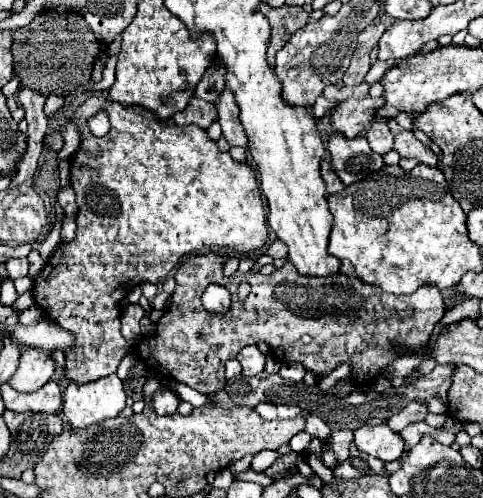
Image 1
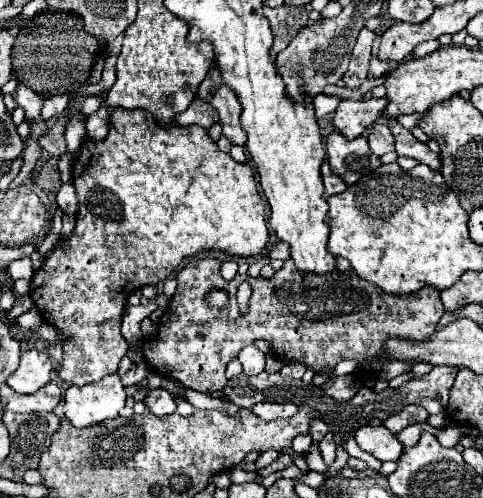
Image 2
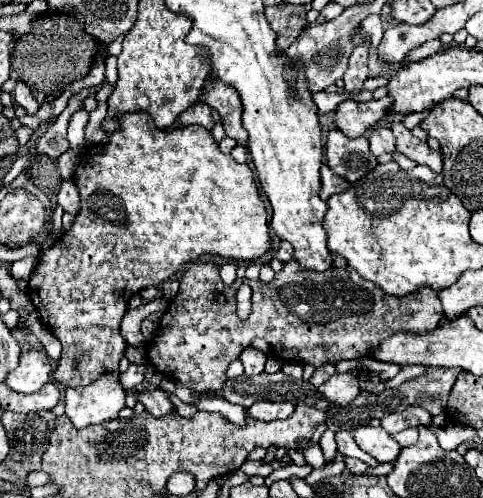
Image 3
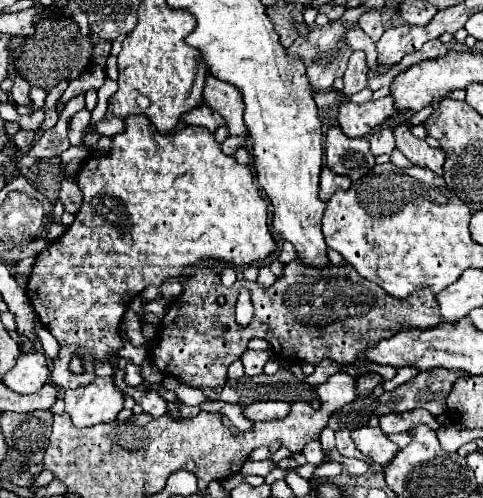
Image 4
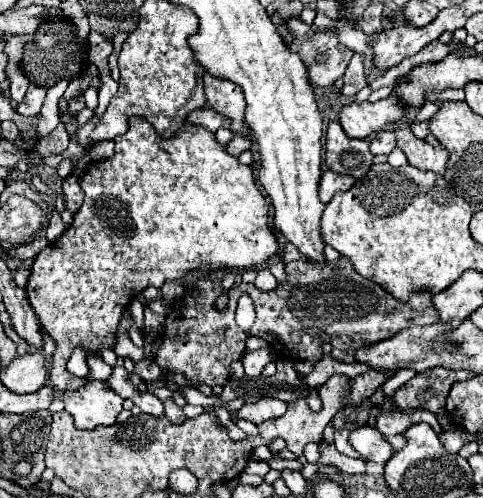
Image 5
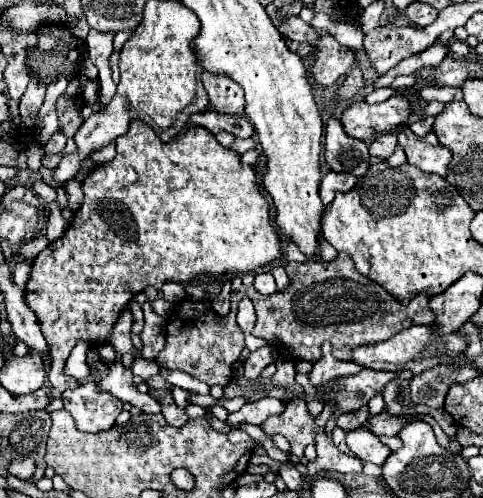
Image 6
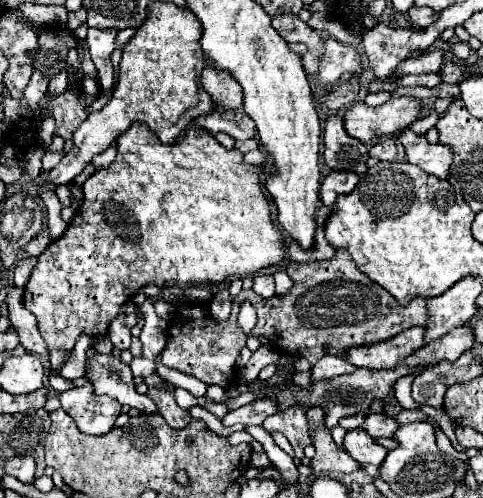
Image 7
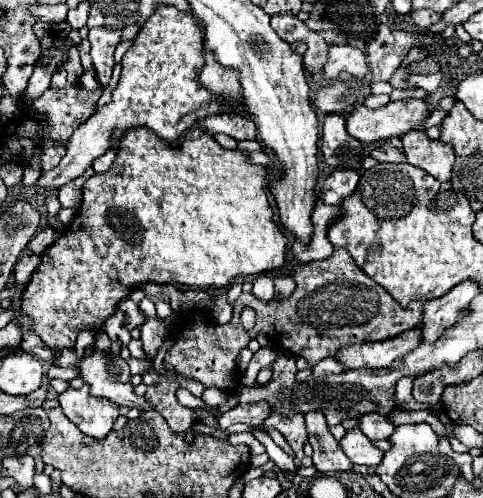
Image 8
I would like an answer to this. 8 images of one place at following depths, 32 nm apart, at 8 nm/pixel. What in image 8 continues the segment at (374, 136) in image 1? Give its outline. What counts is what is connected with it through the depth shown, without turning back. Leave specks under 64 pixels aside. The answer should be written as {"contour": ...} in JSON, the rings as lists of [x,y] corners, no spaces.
{"contour":[[[384,142],[384,144],[380,144],[378,148],[374,148],[374,150],[370,152],[370,156],[376,158],[378,162],[396,162],[396,164],[406,162],[406,156],[404,156],[396,146],[392,146],[390,142]]]}

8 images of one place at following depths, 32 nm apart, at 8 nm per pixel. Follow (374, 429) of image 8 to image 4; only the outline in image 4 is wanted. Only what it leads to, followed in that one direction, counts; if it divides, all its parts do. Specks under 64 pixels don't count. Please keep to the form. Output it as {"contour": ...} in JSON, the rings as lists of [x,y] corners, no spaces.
{"contour":[[[408,410],[408,412],[394,412],[394,414],[384,414],[378,418],[380,420],[380,430],[384,434],[396,434],[396,432],[406,432],[414,428],[416,424],[428,424],[432,430],[440,430],[440,424],[430,412],[424,410]]]}

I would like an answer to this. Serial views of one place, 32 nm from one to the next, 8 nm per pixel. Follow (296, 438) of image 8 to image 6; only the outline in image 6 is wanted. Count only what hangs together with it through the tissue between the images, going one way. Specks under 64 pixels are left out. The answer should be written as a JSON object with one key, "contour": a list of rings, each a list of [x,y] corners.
{"contour":[[[304,400],[290,402],[282,414],[270,416],[262,424],[262,428],[270,436],[272,434],[282,434],[290,442],[292,454],[296,454],[298,458],[302,458],[304,456],[304,448],[314,442],[316,432],[318,430],[324,430],[326,420],[328,420],[328,416],[330,416],[332,410],[334,410],[334,406],[330,408],[326,404],[322,414],[318,418],[312,418],[308,414],[308,408],[306,408],[306,402]]]}

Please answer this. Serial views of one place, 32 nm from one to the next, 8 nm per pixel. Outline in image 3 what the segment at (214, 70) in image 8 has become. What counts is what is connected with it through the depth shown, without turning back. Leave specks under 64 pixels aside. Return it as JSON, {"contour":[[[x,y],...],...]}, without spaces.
{"contour":[[[216,78],[210,80],[210,84],[204,88],[204,92],[206,94],[202,94],[202,100],[222,116],[226,136],[238,140],[238,144],[246,144],[248,132],[244,132],[244,126],[242,126],[240,94],[232,86],[222,84]]]}

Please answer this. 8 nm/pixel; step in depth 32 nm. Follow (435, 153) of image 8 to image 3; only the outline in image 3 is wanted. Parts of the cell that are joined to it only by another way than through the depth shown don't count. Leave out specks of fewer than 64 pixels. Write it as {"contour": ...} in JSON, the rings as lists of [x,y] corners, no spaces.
{"contour":[[[402,122],[392,124],[392,132],[396,136],[396,150],[400,154],[408,156],[410,160],[414,160],[418,164],[432,168],[432,172],[436,172],[436,174],[442,174],[442,152],[430,150],[430,146],[418,138],[414,138],[412,132]]]}

